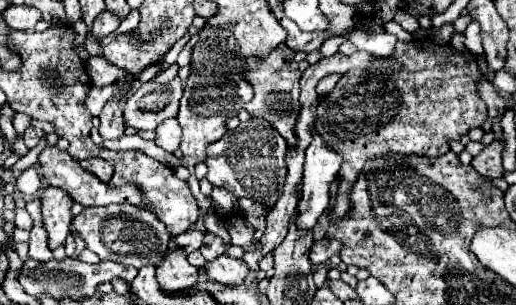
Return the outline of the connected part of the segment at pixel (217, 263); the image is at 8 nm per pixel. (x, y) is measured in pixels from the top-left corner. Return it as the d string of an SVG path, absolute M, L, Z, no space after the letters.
M227 254L217 256L215 260L207 262L203 268L205 268L205 274L209 276L209 280L219 282L219 284L227 284L227 286L241 284L249 274L249 268L243 260L235 260Z

